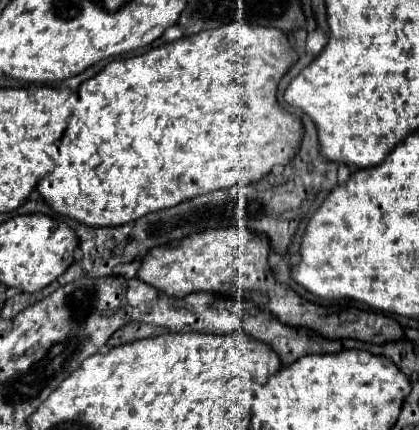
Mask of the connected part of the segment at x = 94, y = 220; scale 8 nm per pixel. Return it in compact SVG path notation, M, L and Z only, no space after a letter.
M227 23L217 29L201 31L197 35L189 35L179 41L149 49L143 55L111 61L101 73L97 73L95 77L91 77L79 85L77 105L73 107L73 111L65 123L65 135L61 135L57 163L55 163L53 171L37 183L37 193L55 213L59 213L63 217L69 217L69 219L83 223L87 227L115 227L115 225L131 223L131 221L139 219L141 215L175 207L177 203L189 201L189 199L203 195L203 193L213 193L217 189L229 189L233 185L247 185L251 181L261 179L265 173L269 173L269 169L273 165L287 165L291 161L291 157L295 155L299 141L301 141L299 119L281 111L281 107L277 105L277 97L275 97L279 79L295 63L295 59L297 59L297 55L293 53L283 31L277 31L271 27L247 25L247 23Z

